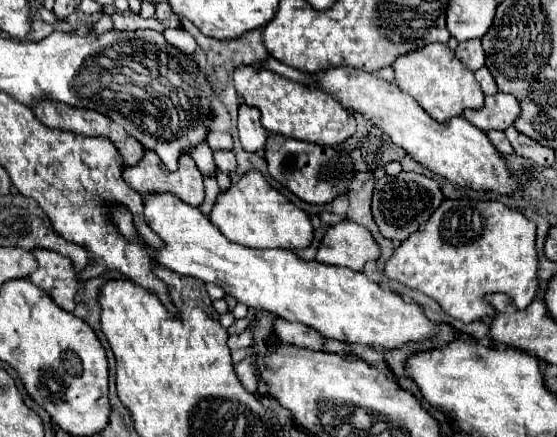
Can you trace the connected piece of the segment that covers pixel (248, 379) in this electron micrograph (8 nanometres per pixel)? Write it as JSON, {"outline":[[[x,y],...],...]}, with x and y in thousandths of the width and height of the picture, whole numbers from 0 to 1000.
{"outline":[[[443,815],[440,824],[425,828],[422,833],[422,851],[425,851],[425,865],[433,870],[433,879],[447,892],[447,897],[461,897],[461,838],[454,815]]]}

